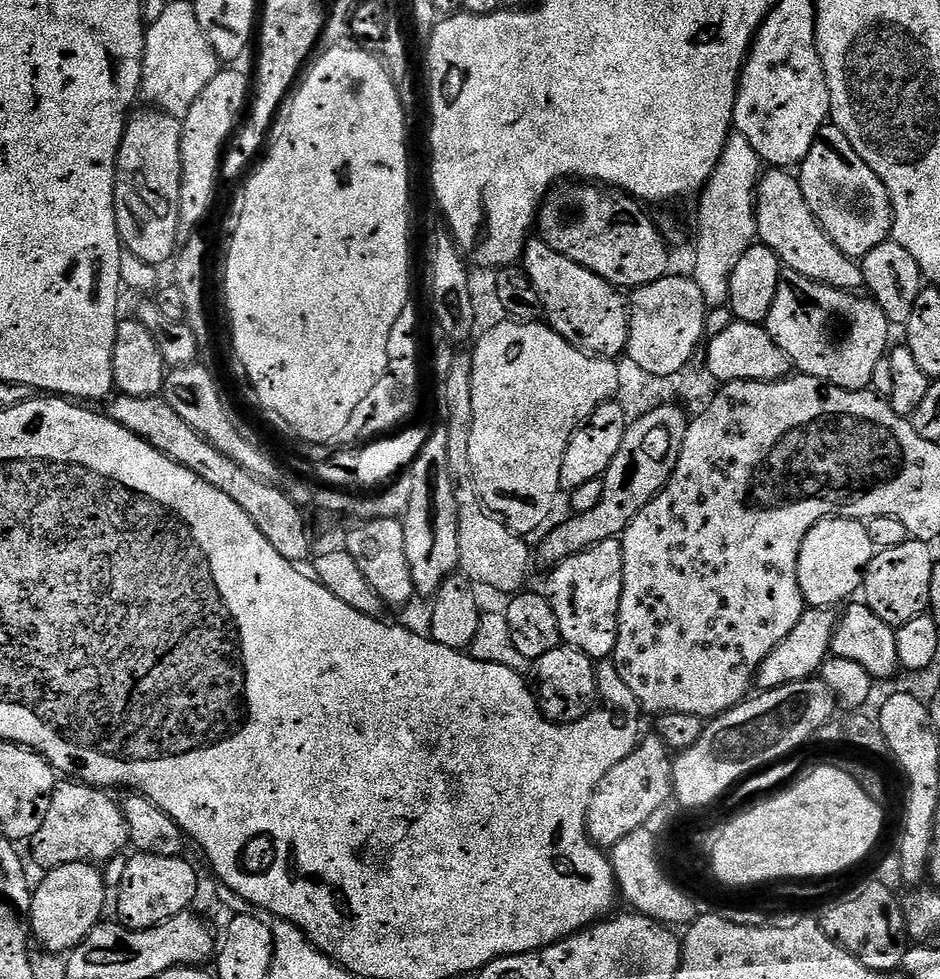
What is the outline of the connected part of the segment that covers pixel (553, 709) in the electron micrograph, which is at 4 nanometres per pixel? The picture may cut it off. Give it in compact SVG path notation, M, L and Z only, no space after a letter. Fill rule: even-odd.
M561 646L531 661L530 687L544 717L554 724L574 724L597 707L597 665L577 648Z

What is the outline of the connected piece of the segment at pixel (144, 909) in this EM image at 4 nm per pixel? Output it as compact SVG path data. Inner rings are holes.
M136 852L124 864L120 889L115 889L114 904L119 923L125 928L153 928L178 914L189 911L196 900L200 880L196 868L184 856L162 858L162 854Z

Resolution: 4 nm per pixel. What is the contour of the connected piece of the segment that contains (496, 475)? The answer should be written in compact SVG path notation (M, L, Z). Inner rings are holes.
M515 318L505 319L505 324L496 324L480 341L475 341L476 348L472 352L472 401L474 402L474 426L470 430L470 470L476 483L476 489L480 491L480 497L484 505L495 512L505 524L514 532L529 534L535 528L540 528L548 520L552 507L556 504L556 495L561 495L560 471L562 470L562 458L566 454L566 446L570 438L594 414L598 406L609 403L618 391L617 365L611 359L603 356L590 356L580 348L575 348L562 334L548 327L544 322L521 322Z

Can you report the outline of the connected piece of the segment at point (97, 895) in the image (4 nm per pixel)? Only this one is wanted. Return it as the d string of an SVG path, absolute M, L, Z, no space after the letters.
M70 862L69 864L60 864L57 868L48 868L43 873L40 885L35 885L32 893L32 905L30 906L30 932L41 944L45 953L68 954L83 942L90 930L94 930L97 924L101 923L104 912L104 903L109 903L110 888L104 885L104 876L99 872L97 865L92 862Z

